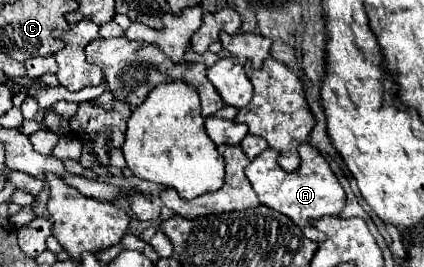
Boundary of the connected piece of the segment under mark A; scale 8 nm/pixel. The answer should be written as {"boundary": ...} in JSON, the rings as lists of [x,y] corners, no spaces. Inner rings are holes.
{"boundary":[[[303,142],[299,148],[299,158],[299,168],[295,172],[285,172],[277,166],[277,152],[267,148],[245,168],[245,176],[249,178],[261,204],[289,216],[303,230],[309,226],[311,220],[323,216],[339,216],[345,206],[345,192],[333,170],[329,168],[327,160],[313,146]]]}

